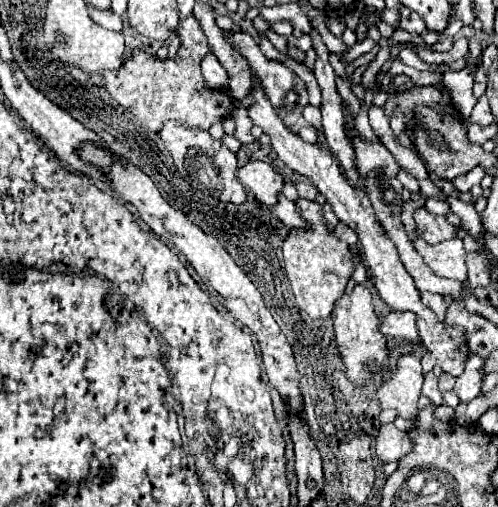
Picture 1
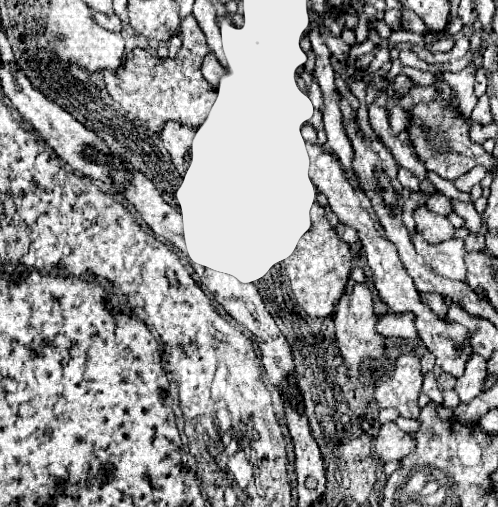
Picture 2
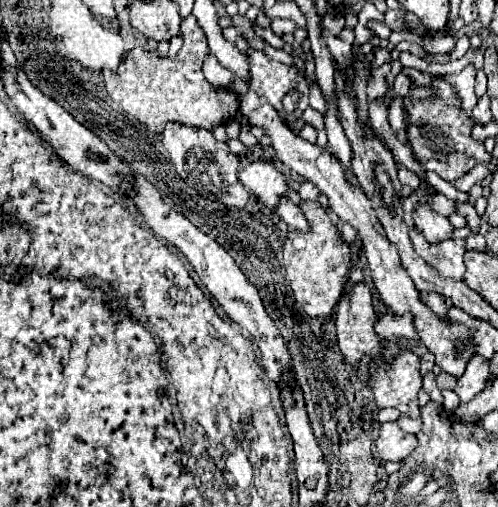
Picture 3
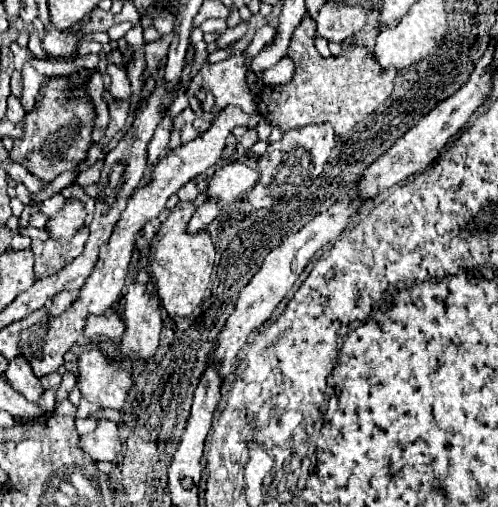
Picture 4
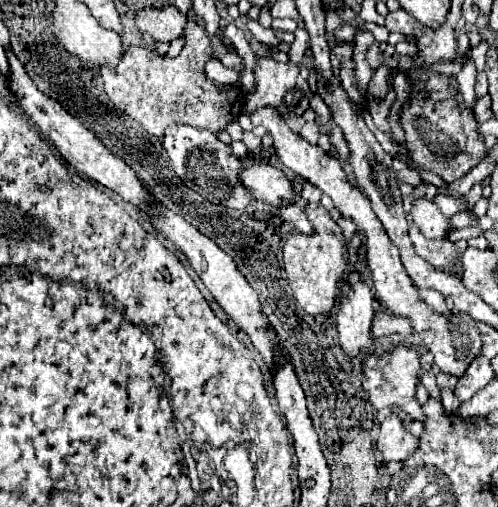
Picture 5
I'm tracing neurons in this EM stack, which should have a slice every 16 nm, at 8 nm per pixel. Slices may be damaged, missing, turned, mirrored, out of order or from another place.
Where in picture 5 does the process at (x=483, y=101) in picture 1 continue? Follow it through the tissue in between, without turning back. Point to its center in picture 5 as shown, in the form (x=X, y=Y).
(x=483, y=110)

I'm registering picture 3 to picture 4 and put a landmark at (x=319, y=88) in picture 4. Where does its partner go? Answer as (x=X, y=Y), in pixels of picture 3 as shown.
(x=178, y=88)

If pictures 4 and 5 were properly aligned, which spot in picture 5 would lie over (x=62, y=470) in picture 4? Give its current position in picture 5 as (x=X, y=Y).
(x=435, y=470)

